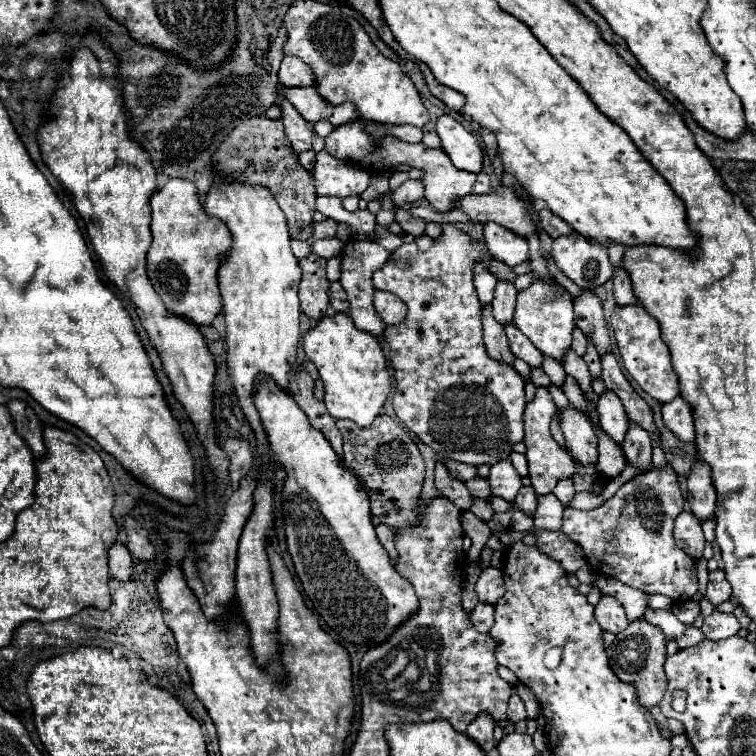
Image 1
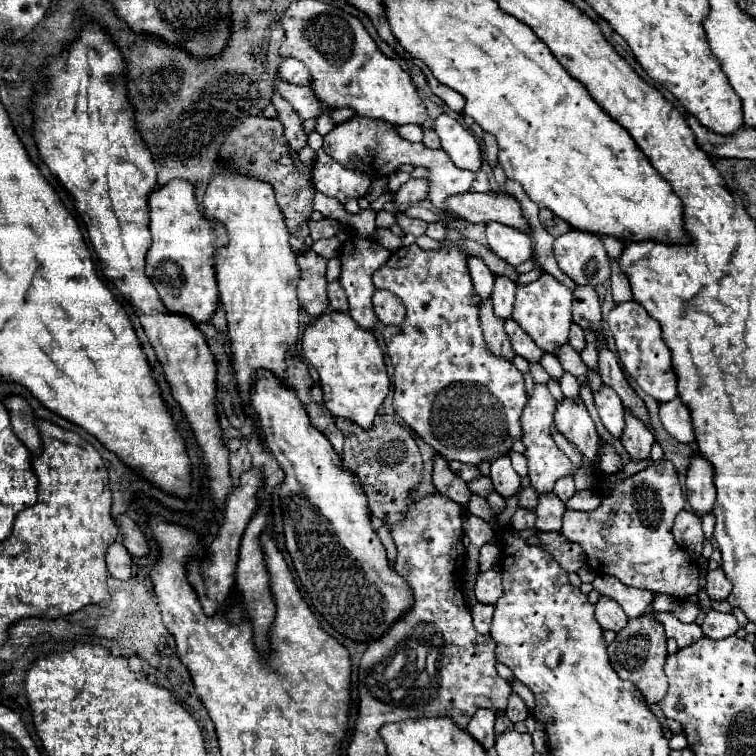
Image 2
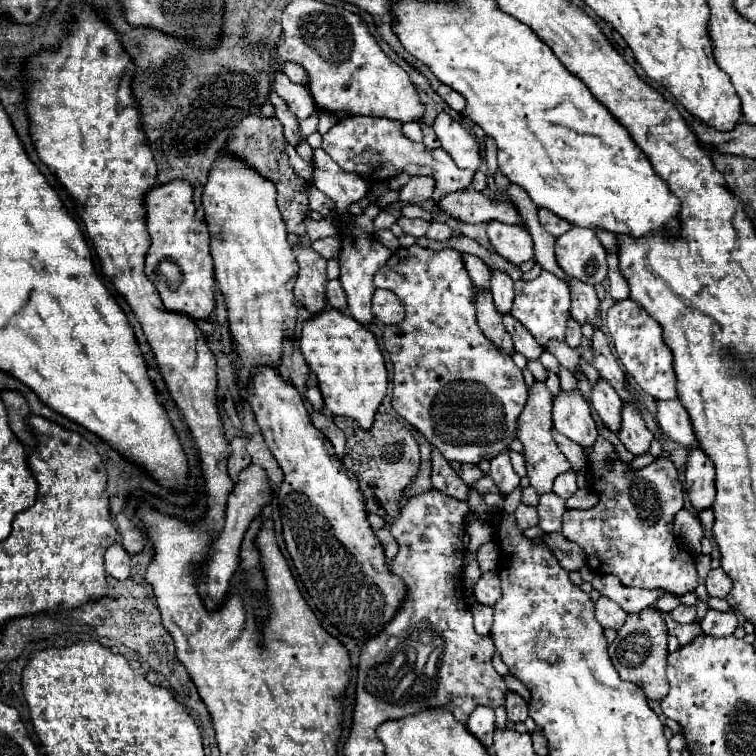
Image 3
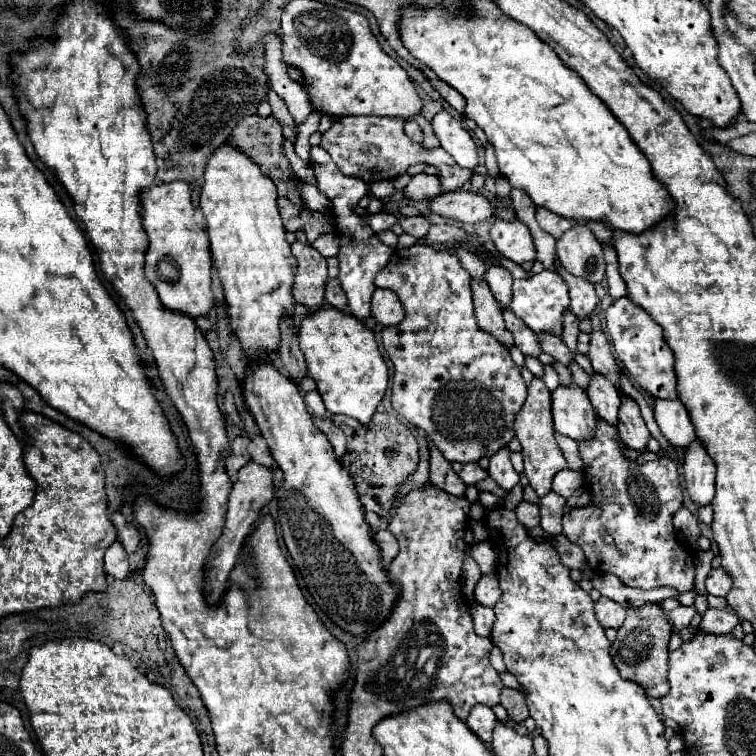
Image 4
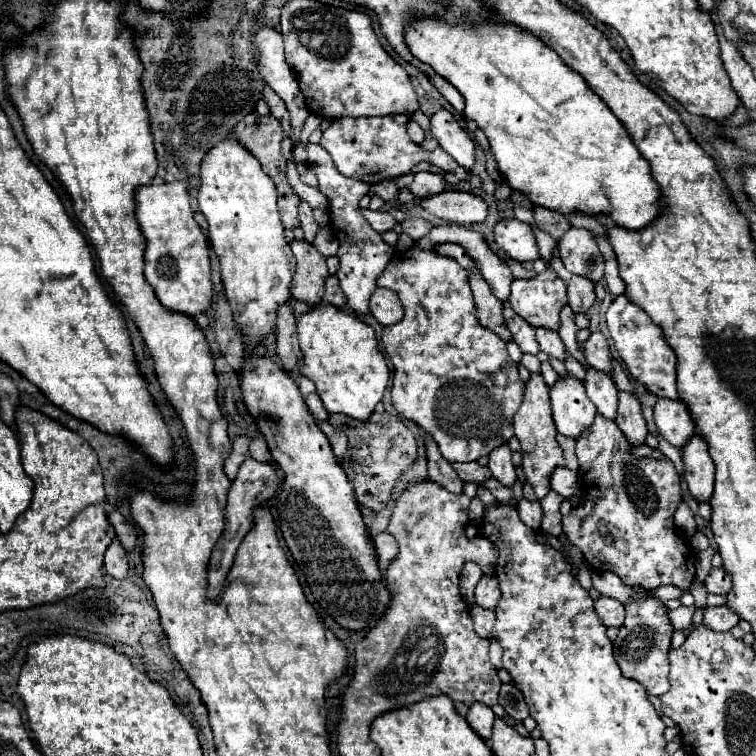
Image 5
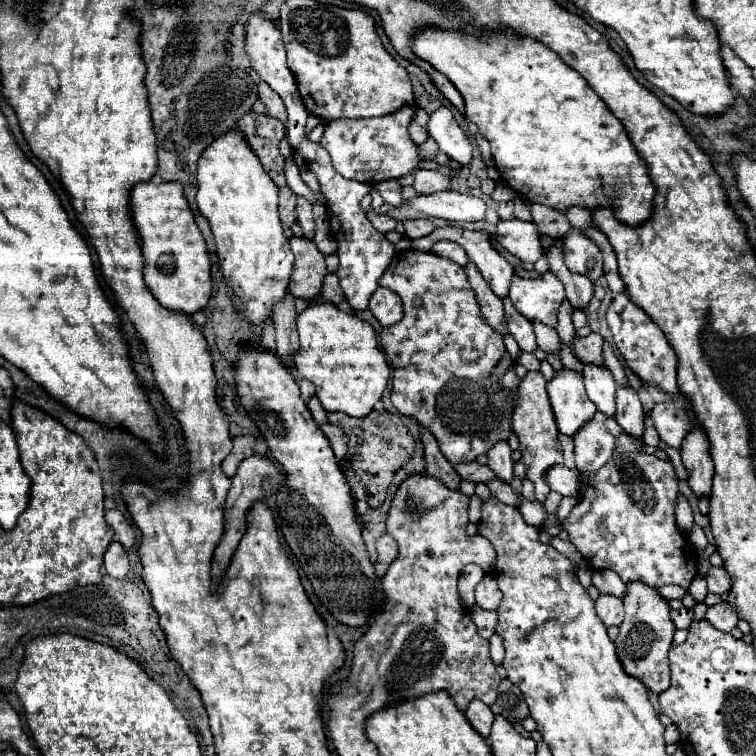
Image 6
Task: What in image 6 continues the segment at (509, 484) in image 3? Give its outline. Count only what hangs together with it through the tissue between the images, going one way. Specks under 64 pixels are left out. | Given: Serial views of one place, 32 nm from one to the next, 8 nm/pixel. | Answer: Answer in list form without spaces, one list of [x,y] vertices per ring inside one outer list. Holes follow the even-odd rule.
[[[498,442],[488,452],[488,466],[496,474],[496,478],[500,478],[506,484],[510,484],[514,478],[514,462],[512,462],[510,454],[512,454],[512,450],[510,450],[508,442]]]

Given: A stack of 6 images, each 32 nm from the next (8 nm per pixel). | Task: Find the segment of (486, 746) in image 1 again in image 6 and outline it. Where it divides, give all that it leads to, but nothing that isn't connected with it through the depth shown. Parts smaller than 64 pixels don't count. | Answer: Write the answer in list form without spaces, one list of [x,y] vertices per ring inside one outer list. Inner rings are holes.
[[[472,700],[468,710],[466,710],[466,718],[470,722],[470,726],[484,738],[488,738],[490,734],[490,728],[492,728],[492,722],[494,722],[494,714],[490,710],[490,706],[486,706],[484,702],[480,700]]]

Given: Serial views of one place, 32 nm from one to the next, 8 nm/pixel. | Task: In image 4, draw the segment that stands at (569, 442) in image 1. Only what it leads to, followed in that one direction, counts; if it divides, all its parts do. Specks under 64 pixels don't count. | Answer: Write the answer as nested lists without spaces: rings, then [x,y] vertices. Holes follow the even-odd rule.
[[[558,386],[552,392],[552,416],[556,432],[576,440],[586,442],[596,430],[596,414],[586,396],[586,392],[572,386]]]

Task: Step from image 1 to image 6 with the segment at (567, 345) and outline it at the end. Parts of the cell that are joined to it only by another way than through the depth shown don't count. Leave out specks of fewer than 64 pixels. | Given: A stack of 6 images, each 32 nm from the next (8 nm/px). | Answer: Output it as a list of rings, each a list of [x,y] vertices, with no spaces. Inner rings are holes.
[[[550,270],[532,280],[514,276],[508,296],[524,318],[530,322],[542,322],[550,328],[556,328],[558,308],[566,300],[564,284],[560,284]]]

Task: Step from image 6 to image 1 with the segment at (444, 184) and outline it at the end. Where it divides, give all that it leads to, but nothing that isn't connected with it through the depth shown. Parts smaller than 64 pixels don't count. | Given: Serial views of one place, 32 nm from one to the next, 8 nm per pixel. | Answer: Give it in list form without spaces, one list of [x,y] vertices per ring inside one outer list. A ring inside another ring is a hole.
[[[406,180],[390,194],[390,200],[394,202],[396,208],[400,208],[404,204],[412,204],[416,200],[422,200],[422,196],[424,196],[424,186],[420,184],[420,180]]]

